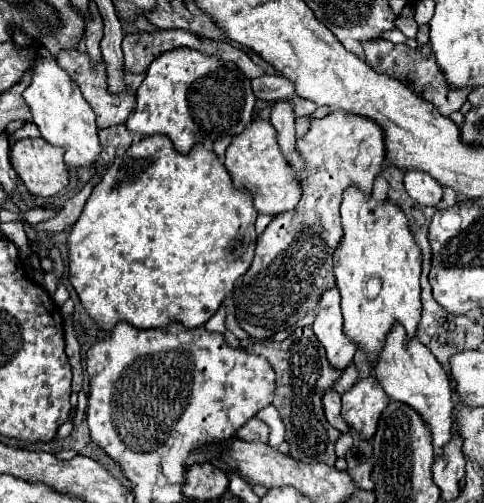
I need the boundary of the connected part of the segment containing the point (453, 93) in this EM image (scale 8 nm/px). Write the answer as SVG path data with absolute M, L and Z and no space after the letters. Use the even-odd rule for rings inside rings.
M378 39L378 41L368 41L364 47L364 61L382 75L390 75L394 79L398 79L400 83L404 83L408 89L412 89L416 95L420 95L424 101L432 103L444 117L448 117L450 113L458 111L464 101L466 101L466 93L458 93L458 89L446 89L446 85L442 85L442 73L438 73L438 67L434 65L434 57L430 57L430 47L424 45L420 49L410 49L406 45L394 45L386 39Z

